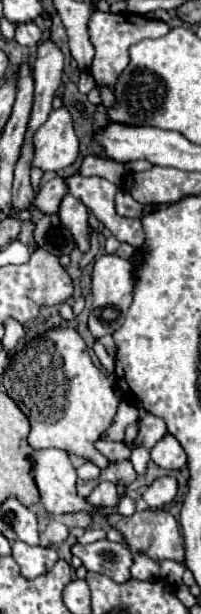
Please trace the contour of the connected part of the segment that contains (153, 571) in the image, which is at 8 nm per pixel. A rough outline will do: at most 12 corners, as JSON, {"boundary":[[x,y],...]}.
{"boundary":[[143,551],[133,553],[131,577],[155,581],[159,563]]}

